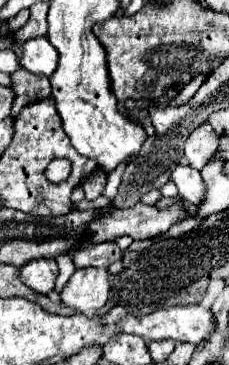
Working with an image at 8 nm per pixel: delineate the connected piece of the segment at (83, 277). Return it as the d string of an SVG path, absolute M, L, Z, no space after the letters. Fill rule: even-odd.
M84 268L76 270L64 290L60 292L60 300L82 312L86 316L96 314L108 302L110 284L108 284L108 270L106 268Z

